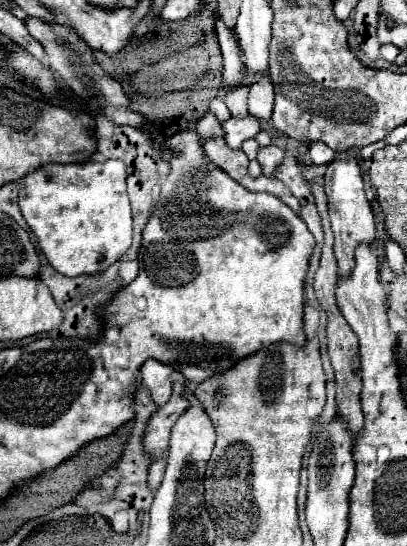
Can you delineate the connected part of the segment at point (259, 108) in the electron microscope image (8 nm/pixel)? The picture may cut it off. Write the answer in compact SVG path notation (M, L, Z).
M264 73L264 77L256 77L254 85L250 87L248 111L258 119L270 119L272 107L274 107L274 85L270 73Z

